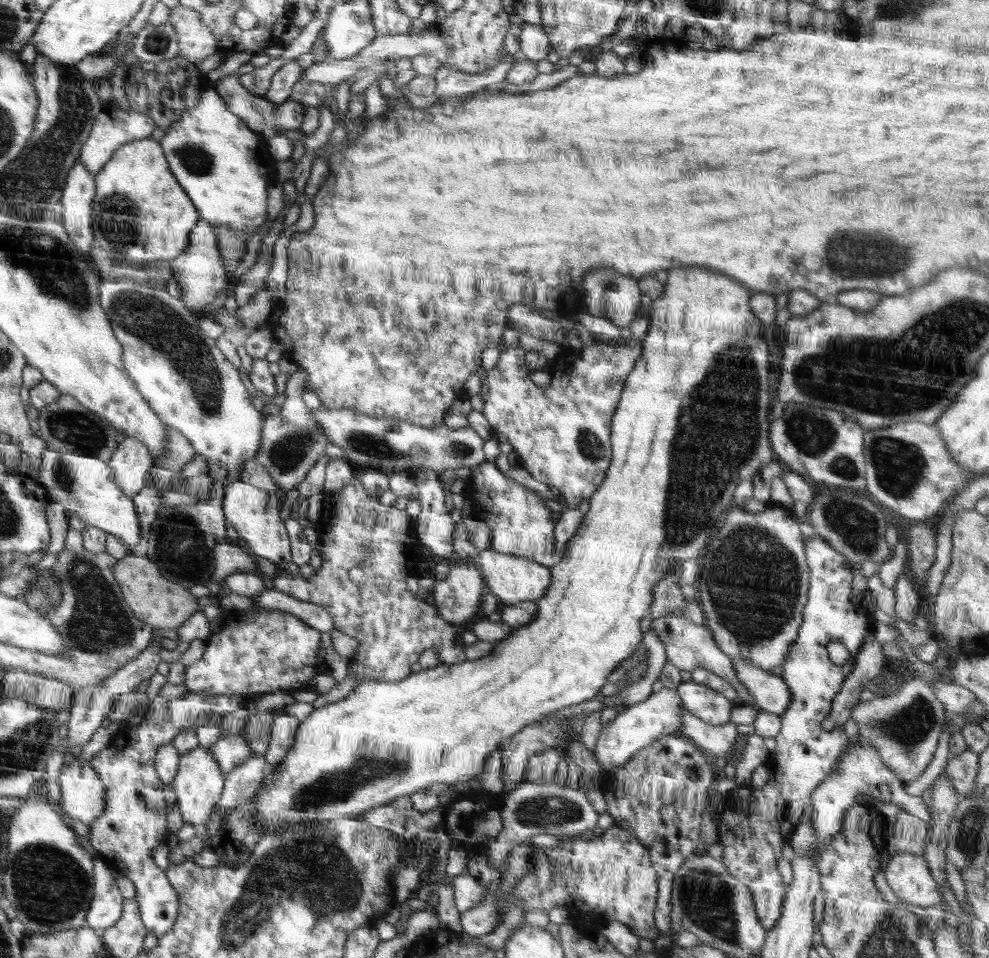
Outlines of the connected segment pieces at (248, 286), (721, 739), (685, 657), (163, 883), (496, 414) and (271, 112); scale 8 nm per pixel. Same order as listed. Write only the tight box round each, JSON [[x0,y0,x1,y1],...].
[[235,212,284,306],[681,706,738,764],[645,611,755,706],[90,693,253,937],[479,341,643,509],[213,74,304,140]]

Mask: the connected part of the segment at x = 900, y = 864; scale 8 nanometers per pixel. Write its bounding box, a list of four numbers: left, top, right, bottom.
[884,852,942,909]

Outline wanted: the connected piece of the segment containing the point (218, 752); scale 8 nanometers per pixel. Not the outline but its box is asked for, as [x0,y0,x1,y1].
[208,731,254,774]

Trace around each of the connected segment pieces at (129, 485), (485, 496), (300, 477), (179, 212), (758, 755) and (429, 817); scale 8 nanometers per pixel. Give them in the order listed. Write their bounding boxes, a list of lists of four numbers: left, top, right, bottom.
[[107,437,155,498],[467,460,556,568],[255,369,328,492],[91,137,201,265],[736,733,769,788],[357,796,445,841]]

